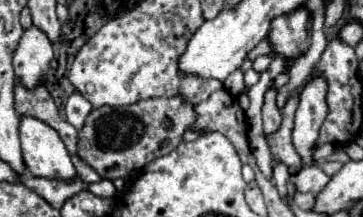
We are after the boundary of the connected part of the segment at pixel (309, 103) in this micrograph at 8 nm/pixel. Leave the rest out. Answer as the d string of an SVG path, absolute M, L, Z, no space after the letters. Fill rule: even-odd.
M322 76L308 82L300 94L300 104L296 110L292 142L302 156L306 166L312 166L314 142L318 138L318 130L328 114L326 106L326 80Z

